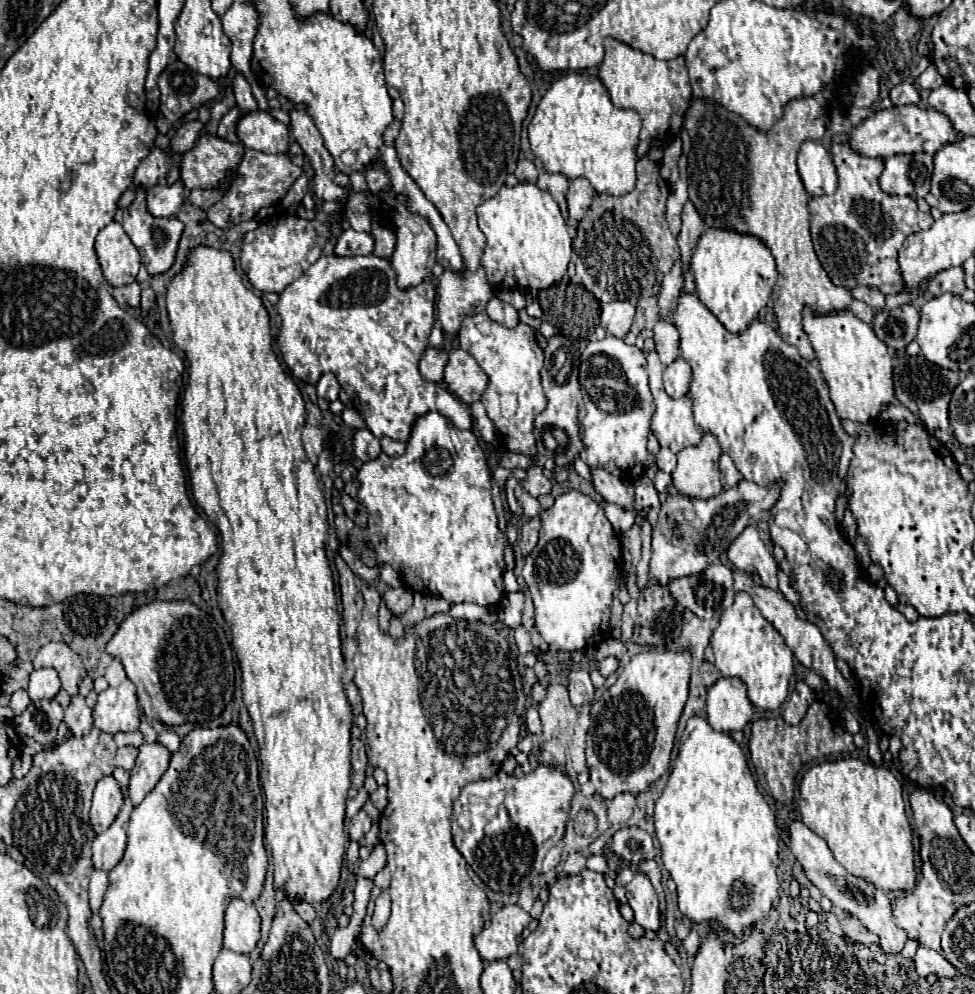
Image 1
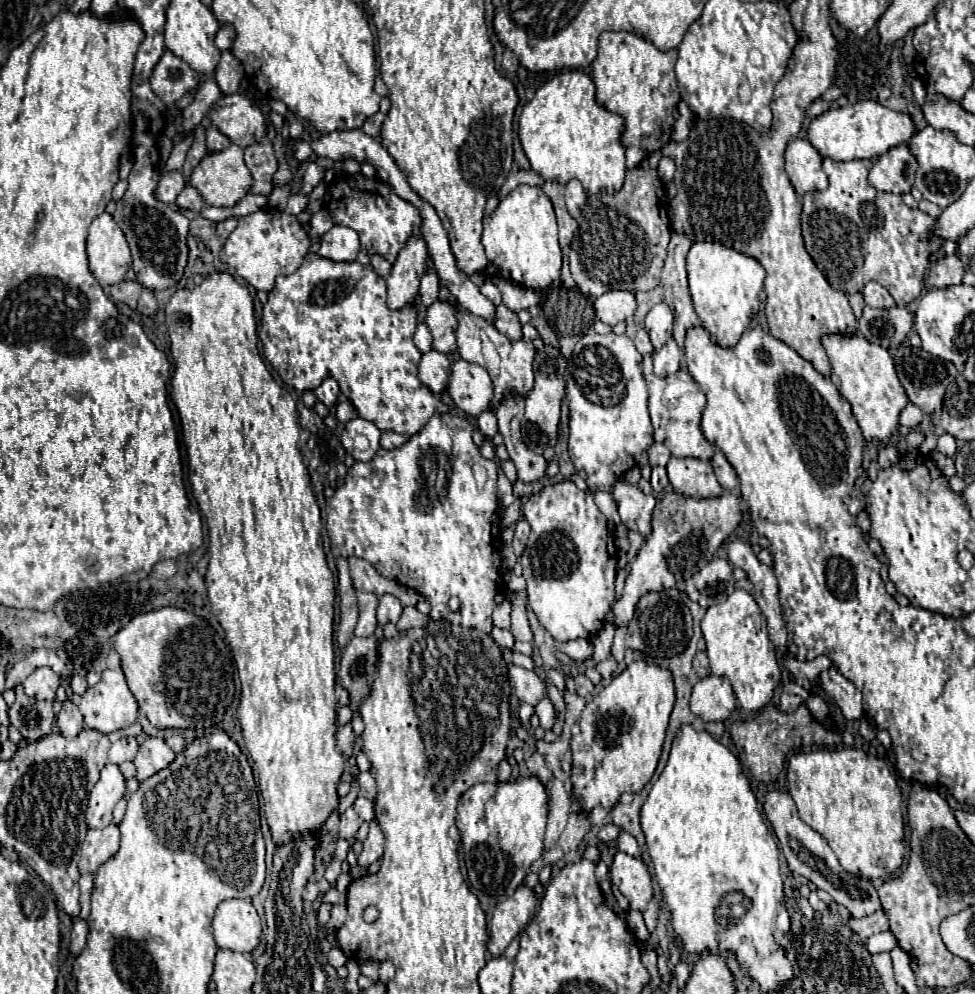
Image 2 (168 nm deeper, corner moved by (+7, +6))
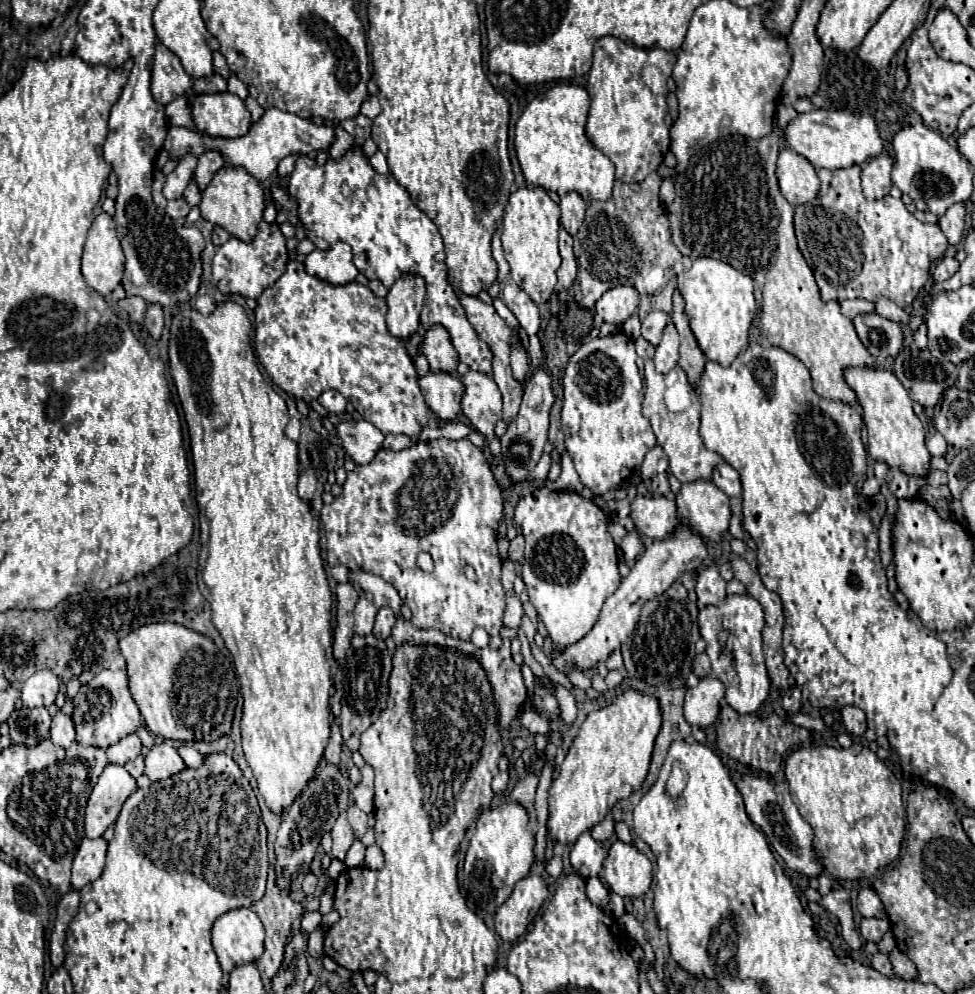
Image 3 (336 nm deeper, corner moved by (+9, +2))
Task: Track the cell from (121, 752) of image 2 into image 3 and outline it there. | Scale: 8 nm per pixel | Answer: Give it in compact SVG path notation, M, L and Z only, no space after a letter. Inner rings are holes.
M129 734L125 736L123 740L119 740L117 744L109 746L105 752L107 752L107 758L109 762L113 764L125 764L129 760L135 760L139 754L141 754L141 740L137 734Z

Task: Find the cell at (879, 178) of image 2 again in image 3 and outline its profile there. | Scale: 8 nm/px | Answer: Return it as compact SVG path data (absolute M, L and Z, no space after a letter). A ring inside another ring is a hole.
M879 154L863 166L861 182L863 182L863 194L867 200L877 200L889 194L893 186L891 170L893 170L893 158L889 154Z

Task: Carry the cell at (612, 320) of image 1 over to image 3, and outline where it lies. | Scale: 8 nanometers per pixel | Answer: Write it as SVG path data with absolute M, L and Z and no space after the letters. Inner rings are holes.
M617 286L607 290L595 304L595 318L599 322L623 324L639 306L639 294L633 286Z

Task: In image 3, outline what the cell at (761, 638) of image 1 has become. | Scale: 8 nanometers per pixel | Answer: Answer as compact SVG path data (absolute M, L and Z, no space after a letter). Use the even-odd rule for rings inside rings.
M749 594L729 596L723 606L705 606L699 610L699 632L707 642L711 674L725 684L727 704L739 714L751 714L769 696L769 676L763 660L761 630L765 626L763 608Z

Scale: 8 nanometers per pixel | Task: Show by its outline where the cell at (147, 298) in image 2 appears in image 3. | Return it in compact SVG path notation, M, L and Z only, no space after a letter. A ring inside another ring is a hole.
M151 304L151 306L147 308L145 326L147 326L149 334L151 334L155 340L161 338L161 332L163 332L163 326L165 326L165 318L163 318L163 308L161 308L161 306Z

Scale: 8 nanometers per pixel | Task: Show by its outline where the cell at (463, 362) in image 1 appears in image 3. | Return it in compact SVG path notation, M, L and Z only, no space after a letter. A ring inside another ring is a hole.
M469 372L463 376L465 394L463 394L463 414L475 426L479 434L485 436L485 442L493 456L501 458L499 438L495 436L495 424L501 420L501 390L489 374Z

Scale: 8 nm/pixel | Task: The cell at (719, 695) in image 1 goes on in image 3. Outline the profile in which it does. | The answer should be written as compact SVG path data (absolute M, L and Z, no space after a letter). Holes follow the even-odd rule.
M701 678L695 688L685 694L685 720L691 726L707 728L719 716L719 700L725 694L723 682L717 678Z

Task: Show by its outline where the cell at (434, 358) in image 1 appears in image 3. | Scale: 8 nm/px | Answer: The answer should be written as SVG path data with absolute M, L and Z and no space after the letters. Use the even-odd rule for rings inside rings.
M433 374L419 378L419 388L425 396L427 406L433 414L445 422L453 422L461 414L461 398L463 398L463 382L455 374Z

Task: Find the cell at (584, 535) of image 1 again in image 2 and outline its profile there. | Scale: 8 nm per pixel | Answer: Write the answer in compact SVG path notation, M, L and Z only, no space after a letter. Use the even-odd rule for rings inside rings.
M571 480L545 486L525 502L523 518L529 522L531 534L519 562L523 566L523 578L527 580L529 606L539 618L539 624L559 642L593 638L603 628L605 614L613 602L617 574L615 538L607 528L607 518L593 502L593 494L579 490Z

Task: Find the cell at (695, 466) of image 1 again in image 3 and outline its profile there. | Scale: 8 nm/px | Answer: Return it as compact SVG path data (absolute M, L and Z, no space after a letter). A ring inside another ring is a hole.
M689 482L677 494L679 516L695 530L695 534L719 540L729 530L729 496L723 494L713 482Z

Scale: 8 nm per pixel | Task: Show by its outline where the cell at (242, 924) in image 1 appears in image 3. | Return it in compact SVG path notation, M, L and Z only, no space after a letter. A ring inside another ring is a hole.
M249 908L229 910L213 926L213 948L217 952L223 976L237 966L255 962L263 954L265 930L259 916Z

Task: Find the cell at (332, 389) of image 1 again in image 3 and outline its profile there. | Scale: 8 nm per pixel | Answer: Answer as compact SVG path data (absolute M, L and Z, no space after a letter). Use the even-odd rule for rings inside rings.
M327 390L319 396L319 404L327 410L327 412L333 412L333 414L343 414L345 412L345 406L347 406L347 400L337 392L337 390Z

